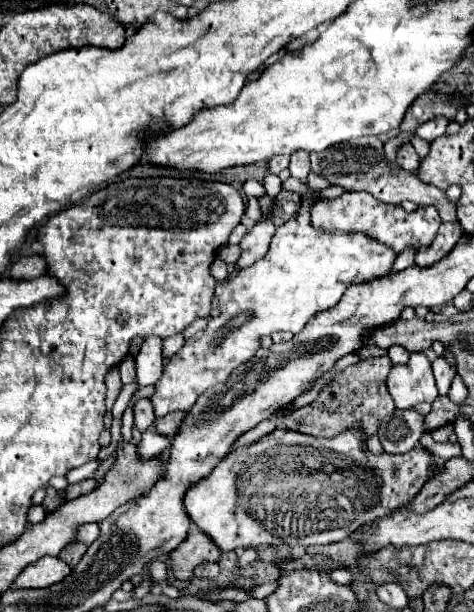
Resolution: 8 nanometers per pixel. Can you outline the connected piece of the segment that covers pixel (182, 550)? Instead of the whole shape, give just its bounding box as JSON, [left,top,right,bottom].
[168,526,220,582]

